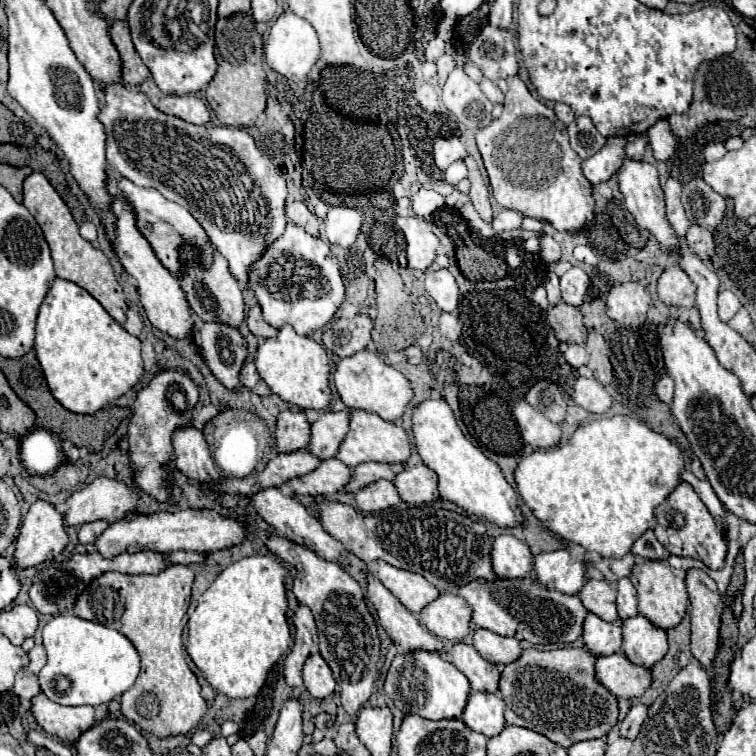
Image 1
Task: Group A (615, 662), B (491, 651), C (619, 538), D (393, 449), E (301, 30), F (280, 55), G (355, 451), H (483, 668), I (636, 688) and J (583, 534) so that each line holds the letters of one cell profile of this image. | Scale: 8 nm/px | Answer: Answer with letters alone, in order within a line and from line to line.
A I
B
C J
D G
E F
H

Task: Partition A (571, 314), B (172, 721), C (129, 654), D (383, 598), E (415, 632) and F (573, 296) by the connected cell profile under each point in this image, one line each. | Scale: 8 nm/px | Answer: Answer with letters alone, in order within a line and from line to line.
A
B
C
D E
F

